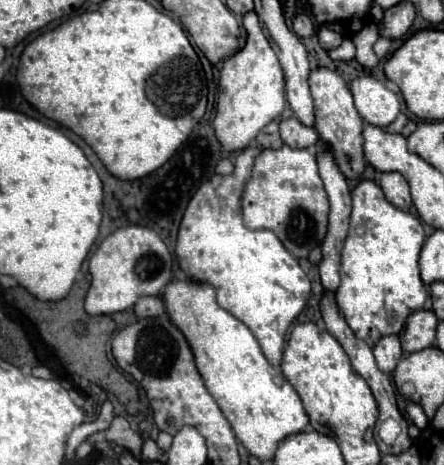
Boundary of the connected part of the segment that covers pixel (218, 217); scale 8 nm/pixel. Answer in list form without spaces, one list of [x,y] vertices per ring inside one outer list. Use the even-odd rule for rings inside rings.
[[[259,147],[243,149],[231,175],[213,175],[197,189],[179,225],[175,257],[189,281],[209,283],[215,289],[217,303],[251,329],[269,363],[277,367],[283,357],[287,327],[305,307],[311,282],[273,231],[251,231],[241,218],[239,201],[243,201],[245,187],[253,175],[253,161],[259,153]],[[219,201],[225,201],[227,207],[221,209]]]

